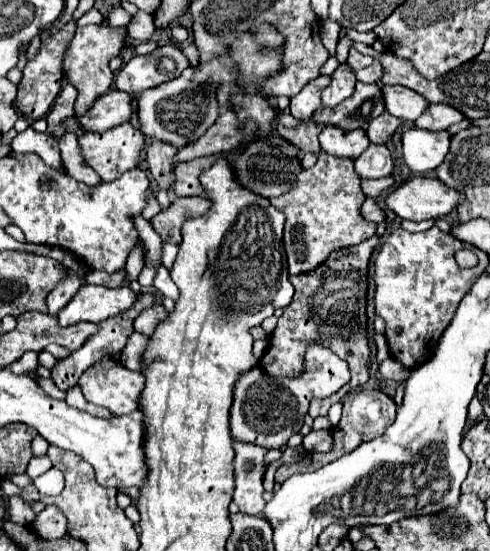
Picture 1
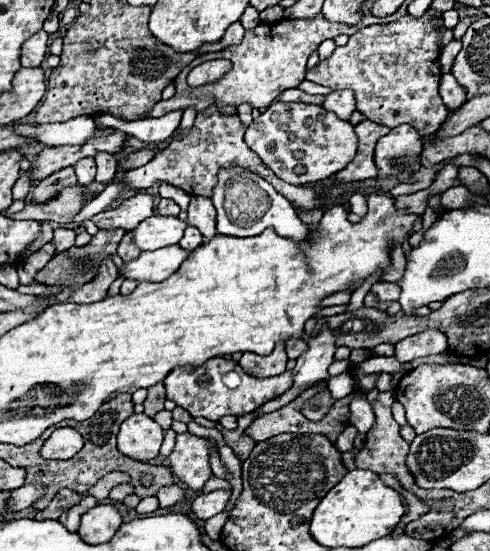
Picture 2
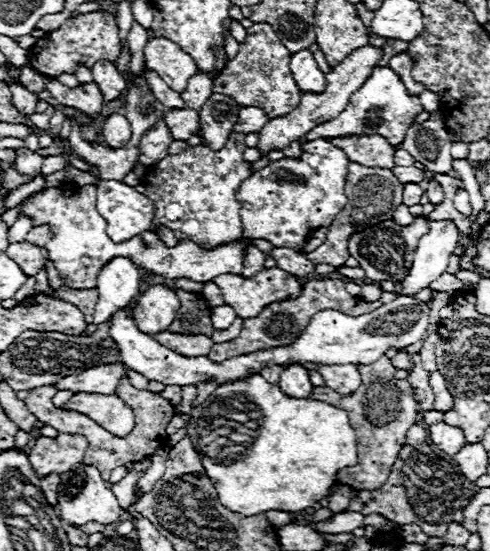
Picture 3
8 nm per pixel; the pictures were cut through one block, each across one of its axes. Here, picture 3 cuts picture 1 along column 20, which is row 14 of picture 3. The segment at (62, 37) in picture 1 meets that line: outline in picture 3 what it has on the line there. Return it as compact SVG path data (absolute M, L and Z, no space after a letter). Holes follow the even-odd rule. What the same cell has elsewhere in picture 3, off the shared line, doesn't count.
M104 10L68 18L58 30L52 30L44 38L36 40L36 44L28 52L30 52L29 65L36 72L40 72L44 76L52 76L52 78L58 78L62 72L74 74L74 68L80 62L88 68L92 68L96 64L96 60L116 62L118 54L120 54L120 38L118 38L116 18Z

